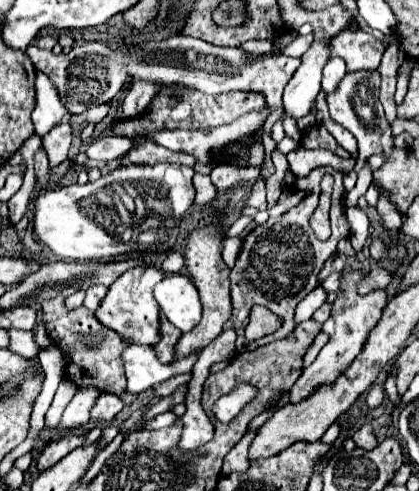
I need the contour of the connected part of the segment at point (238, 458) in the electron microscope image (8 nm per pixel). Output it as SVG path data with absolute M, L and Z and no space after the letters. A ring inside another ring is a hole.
M249 429L243 435L243 439L235 445L235 449L231 453L227 453L225 463L223 463L223 475L229 475L233 471L247 471L247 467L249 467L247 453L249 453L249 445L253 443L255 435L257 435L257 429Z

